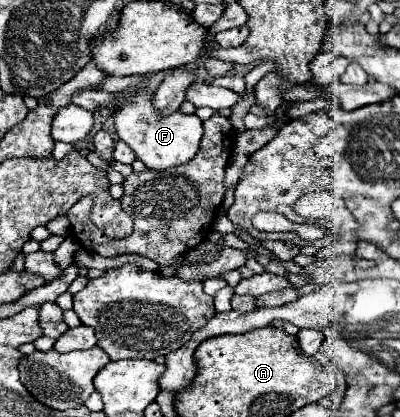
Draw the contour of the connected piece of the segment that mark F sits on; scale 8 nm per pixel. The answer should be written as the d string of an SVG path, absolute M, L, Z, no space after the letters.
M136 88L122 94L118 102L118 110L114 110L112 114L118 138L134 150L136 158L142 160L146 168L152 168L152 170L166 170L192 160L194 154L198 152L200 138L204 132L202 120L196 114L182 114L180 110L168 116L162 116L154 108L152 96L154 92L148 88Z

